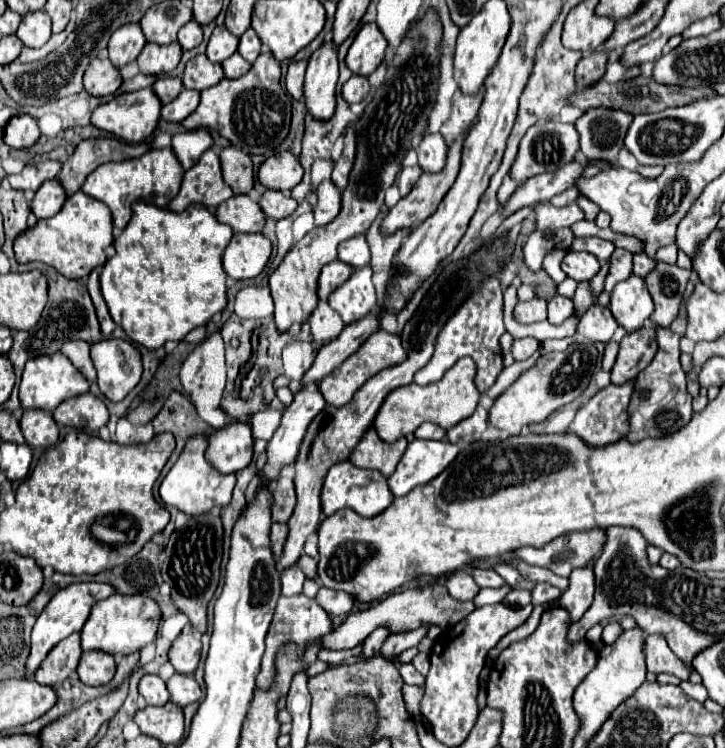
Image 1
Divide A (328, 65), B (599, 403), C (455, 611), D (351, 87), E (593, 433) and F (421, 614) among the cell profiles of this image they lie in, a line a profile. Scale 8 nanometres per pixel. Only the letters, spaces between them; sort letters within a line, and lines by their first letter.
A
B E
C F
D

